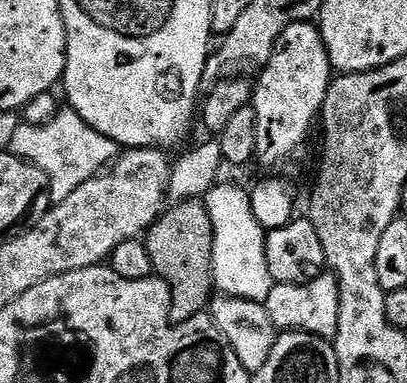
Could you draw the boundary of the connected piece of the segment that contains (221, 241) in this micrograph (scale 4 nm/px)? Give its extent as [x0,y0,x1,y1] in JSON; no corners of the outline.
[204,182,274,304]

